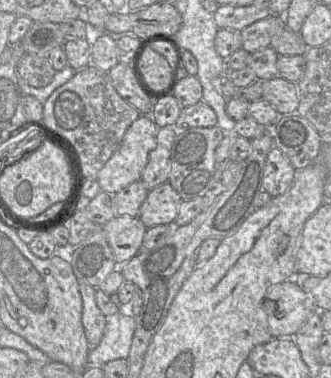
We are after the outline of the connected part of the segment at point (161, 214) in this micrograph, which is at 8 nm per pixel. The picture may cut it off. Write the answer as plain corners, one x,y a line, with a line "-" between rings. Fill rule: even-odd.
163,183
149,191
140,207
137,217
150,228
157,225
174,223
181,197
168,183

